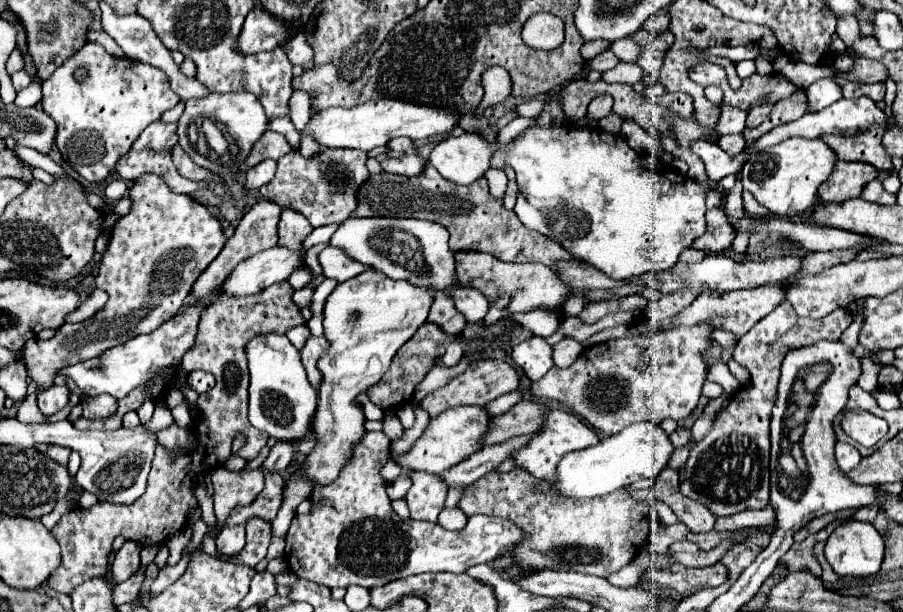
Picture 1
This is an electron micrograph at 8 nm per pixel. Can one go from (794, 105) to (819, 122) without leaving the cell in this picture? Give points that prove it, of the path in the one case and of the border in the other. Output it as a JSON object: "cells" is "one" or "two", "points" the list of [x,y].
{"cells":"two","points":[[757,140],[781,124],[797,121],[802,115],[805,115],[805,112]]}

